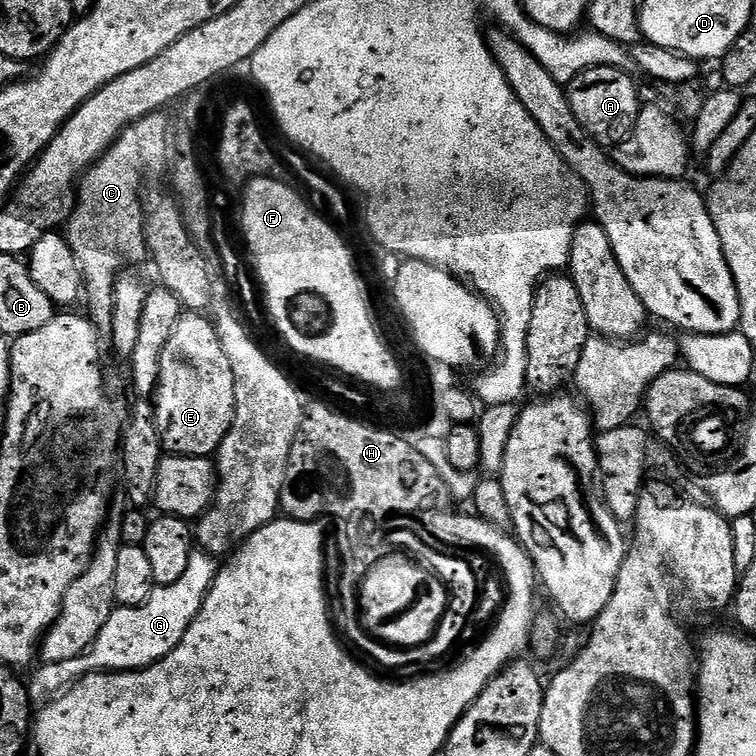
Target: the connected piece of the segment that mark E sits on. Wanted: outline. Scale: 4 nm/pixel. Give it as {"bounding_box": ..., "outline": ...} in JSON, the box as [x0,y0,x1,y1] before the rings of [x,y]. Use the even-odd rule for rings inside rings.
{"bounding_box":[154,311,236,457],"outline":[[[185,311],[178,326],[174,326],[174,334],[170,334],[170,342],[166,342],[162,350],[154,397],[154,415],[160,443],[168,454],[211,457],[219,448],[222,438],[226,438],[236,417],[234,370],[230,370],[230,358],[226,358],[226,350],[222,350],[216,325],[207,315]]]}

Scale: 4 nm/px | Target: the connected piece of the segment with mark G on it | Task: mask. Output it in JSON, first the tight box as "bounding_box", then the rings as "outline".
{"bounding_box":[75,550,218,673],"outline":[[[203,550],[193,551],[190,566],[186,566],[186,574],[182,574],[178,582],[153,588],[150,598],[146,598],[142,606],[113,608],[98,638],[94,638],[88,651],[75,660],[77,673],[133,672],[135,668],[148,668],[166,658],[166,654],[170,654],[170,650],[182,642],[190,622],[194,622],[198,610],[202,610],[202,602],[208,597],[217,571],[218,564],[213,557]]]}

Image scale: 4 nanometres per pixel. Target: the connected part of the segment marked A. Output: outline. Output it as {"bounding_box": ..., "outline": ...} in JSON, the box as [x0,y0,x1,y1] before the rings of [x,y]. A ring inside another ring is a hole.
{"bounding_box":[566,68,642,146],"outline":[[[616,68],[586,69],[566,86],[570,110],[589,136],[601,146],[624,143],[636,126],[642,107],[640,92],[627,71]]]}

